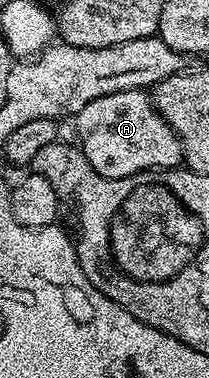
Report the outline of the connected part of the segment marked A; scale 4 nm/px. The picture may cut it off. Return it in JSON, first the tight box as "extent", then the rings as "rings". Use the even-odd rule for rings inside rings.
{"extent":[76,89,183,178],"rings":[[[143,89],[124,90],[116,94],[104,94],[96,102],[88,102],[76,117],[78,123],[77,147],[81,148],[84,158],[92,162],[92,170],[104,178],[128,178],[128,174],[148,172],[152,168],[177,168],[183,163],[182,143],[178,135],[168,126],[168,122],[154,109],[154,101]]]}

